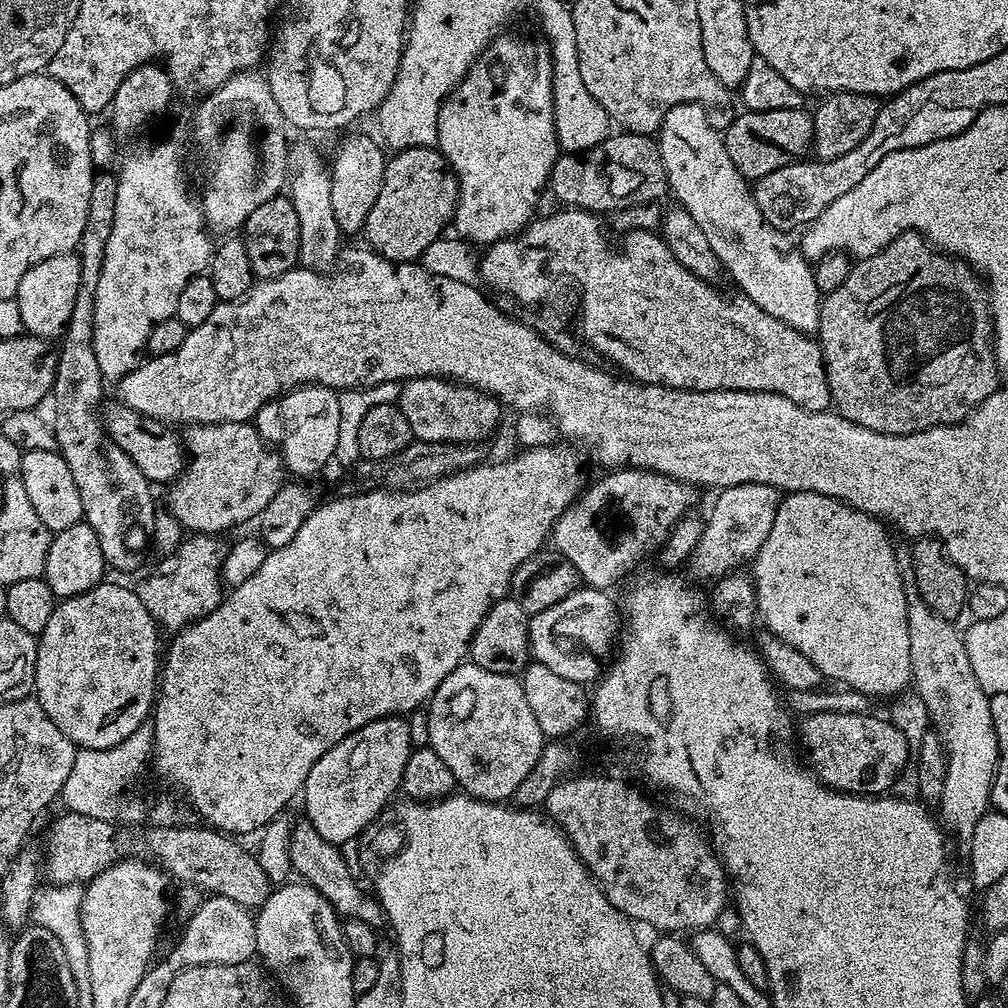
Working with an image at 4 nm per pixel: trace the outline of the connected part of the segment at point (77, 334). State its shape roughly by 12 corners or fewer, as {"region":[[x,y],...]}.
{"region":[[115,173],[93,175],[78,295],[60,340],[56,446],[105,565],[151,529],[153,485],[97,412],[94,298],[114,226]]}

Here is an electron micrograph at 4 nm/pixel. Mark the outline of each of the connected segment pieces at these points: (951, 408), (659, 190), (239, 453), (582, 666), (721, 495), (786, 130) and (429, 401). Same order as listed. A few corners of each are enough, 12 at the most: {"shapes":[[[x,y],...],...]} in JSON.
{"shapes":[[[904,232],[820,305],[835,411],[909,436],[1002,384],[981,273]],[[621,131],[557,155],[561,205],[624,212],[669,195],[652,136]],[[252,422],[185,427],[167,511],[192,534],[255,521],[286,480]],[[581,586],[528,621],[531,659],[595,685],[622,616]],[[721,488],[690,557],[711,582],[755,560],[782,499]],[[741,111],[723,129],[755,182],[812,152],[812,112]],[[438,376],[403,381],[417,441],[470,443],[500,424],[494,396]]]}

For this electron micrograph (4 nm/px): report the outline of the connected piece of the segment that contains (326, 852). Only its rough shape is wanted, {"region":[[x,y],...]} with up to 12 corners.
{"region":[[307,822],[290,838],[293,873],[344,920],[380,930],[384,908],[351,876],[341,845]]}

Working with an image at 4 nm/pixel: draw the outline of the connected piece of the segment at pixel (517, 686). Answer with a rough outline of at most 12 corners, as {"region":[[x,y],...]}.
{"region":[[471,662],[428,701],[457,785],[504,802],[546,737],[515,675]]}

